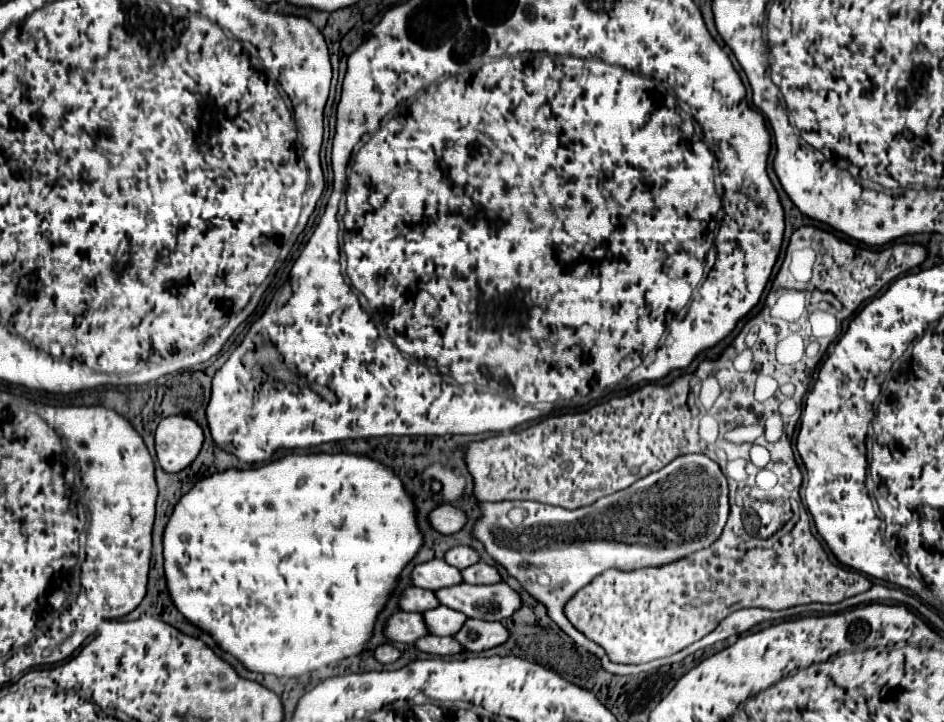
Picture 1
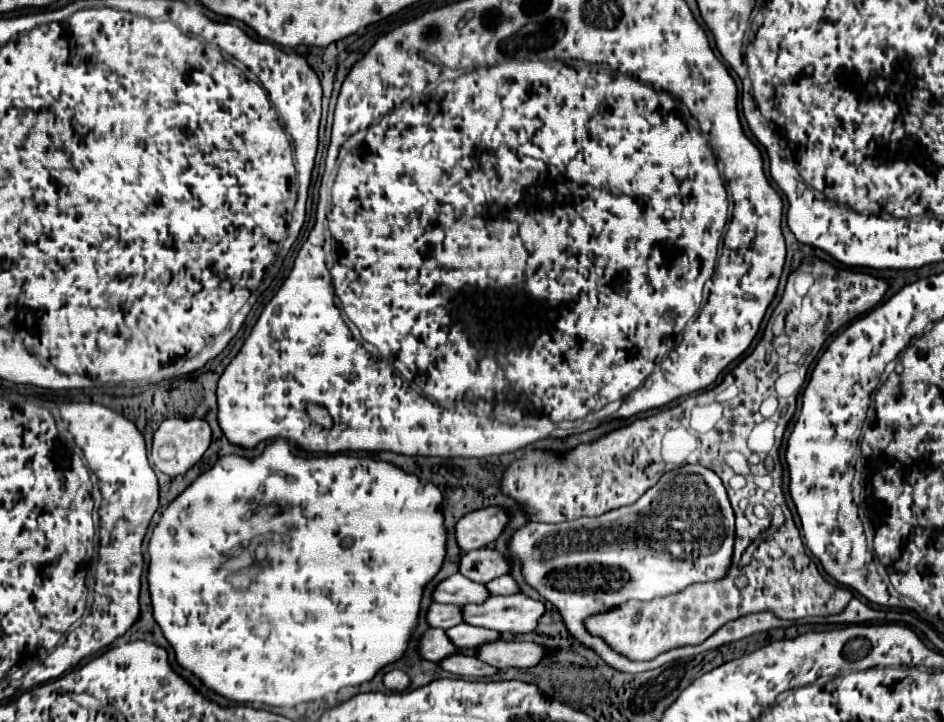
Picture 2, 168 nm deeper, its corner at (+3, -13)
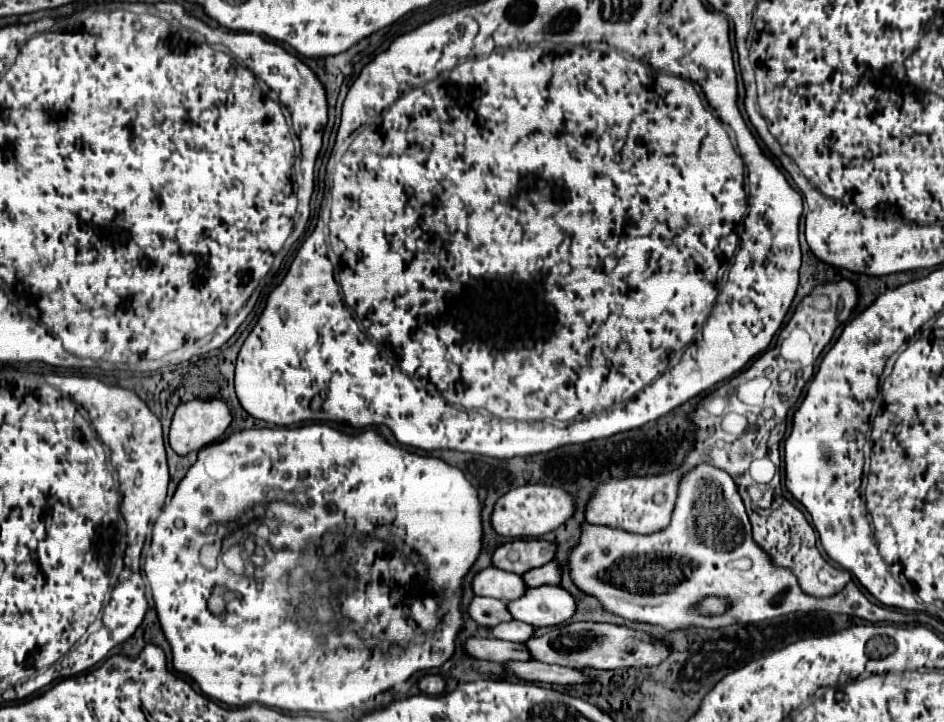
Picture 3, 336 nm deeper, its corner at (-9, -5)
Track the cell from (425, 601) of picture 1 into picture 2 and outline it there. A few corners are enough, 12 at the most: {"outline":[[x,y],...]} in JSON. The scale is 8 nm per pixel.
{"outline":[[432,603],[430,627],[446,629],[462,623],[458,605]]}

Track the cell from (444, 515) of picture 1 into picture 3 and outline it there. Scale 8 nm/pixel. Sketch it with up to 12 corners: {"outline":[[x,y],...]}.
{"outline":[[524,485],[496,501],[504,537],[540,537],[570,519],[562,489]]}

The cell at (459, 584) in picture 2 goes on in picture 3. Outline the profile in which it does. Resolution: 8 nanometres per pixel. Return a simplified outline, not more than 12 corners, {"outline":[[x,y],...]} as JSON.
{"outline":[[486,567],[474,575],[474,595],[512,601],[526,591],[520,575]]}

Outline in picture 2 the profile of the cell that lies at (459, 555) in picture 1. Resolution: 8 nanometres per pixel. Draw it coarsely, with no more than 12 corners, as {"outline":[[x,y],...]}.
{"outline":[[488,547],[470,551],[460,573],[478,583],[508,575],[510,557]]}

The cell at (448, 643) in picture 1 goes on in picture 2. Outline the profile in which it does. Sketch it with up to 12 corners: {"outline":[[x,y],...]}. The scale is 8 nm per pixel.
{"outline":[[446,657],[442,669],[462,677],[494,677],[500,671],[478,657]]}

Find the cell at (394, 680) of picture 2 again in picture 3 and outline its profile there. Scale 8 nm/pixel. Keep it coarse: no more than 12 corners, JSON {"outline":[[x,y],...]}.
{"outline":[[422,675],[416,681],[418,689],[428,695],[444,691],[440,675]]}

